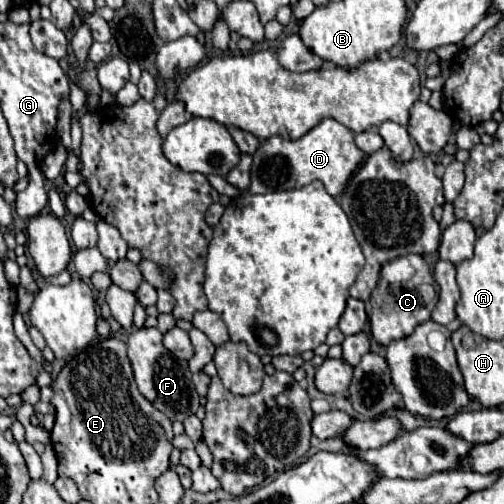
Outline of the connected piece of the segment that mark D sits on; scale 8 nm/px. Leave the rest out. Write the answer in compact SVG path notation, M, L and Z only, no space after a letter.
M327 118L299 140L283 140L281 136L265 140L253 154L249 192L265 194L277 190L291 190L291 188L303 188L313 180L321 180L325 184L325 190L331 196L337 196L343 192L349 176L355 172L355 168L361 164L363 158L365 154L355 146L353 132L343 124L339 124L337 120Z

